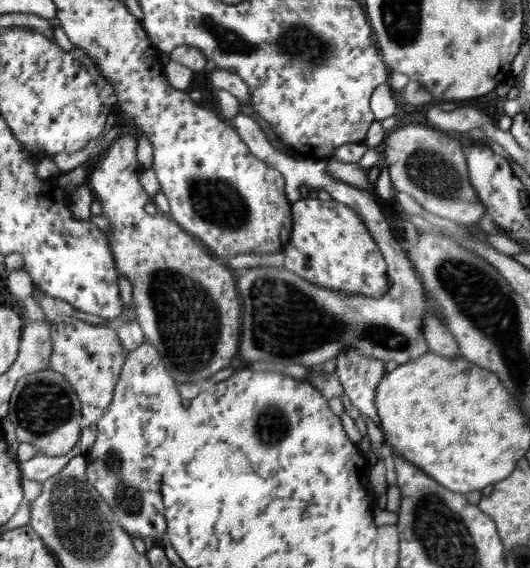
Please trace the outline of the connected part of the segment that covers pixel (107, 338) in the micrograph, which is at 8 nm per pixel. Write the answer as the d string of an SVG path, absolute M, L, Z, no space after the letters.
M59 315L49 321L52 351L48 369L61 373L80 401L82 426L88 426L104 416L113 399L115 383L129 350L120 345L116 331L109 326L96 326L82 319Z

